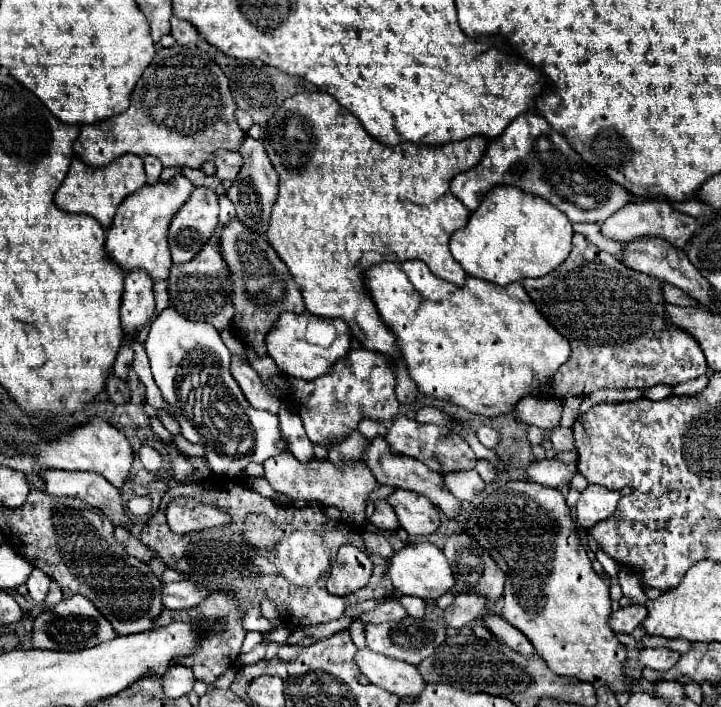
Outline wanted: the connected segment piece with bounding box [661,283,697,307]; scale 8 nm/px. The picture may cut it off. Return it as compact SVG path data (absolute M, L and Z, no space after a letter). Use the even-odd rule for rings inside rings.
M665 283L665 285L663 285L663 289L661 289L661 293L663 293L663 299L665 299L667 303L671 303L671 305L683 305L683 307L697 305L691 297L687 297L687 295L685 295L681 289L677 289L675 285Z

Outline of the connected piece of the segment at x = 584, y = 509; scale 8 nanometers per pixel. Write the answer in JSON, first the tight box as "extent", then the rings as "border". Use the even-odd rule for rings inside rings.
{"extent":[575,483,621,529],"border":[[[589,483],[587,489],[581,493],[581,497],[577,501],[577,507],[575,507],[577,523],[583,529],[589,529],[595,523],[611,517],[617,503],[619,503],[619,499],[621,499],[621,493],[611,491],[603,485]]]}

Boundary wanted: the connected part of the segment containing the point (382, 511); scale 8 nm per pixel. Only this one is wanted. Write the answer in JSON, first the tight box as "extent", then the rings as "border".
{"extent":[369,499,399,531],"border":[[[379,499],[373,505],[375,505],[375,511],[369,517],[371,525],[377,529],[383,529],[383,531],[397,531],[399,521],[397,521],[397,515],[393,513],[393,507],[385,499]]]}

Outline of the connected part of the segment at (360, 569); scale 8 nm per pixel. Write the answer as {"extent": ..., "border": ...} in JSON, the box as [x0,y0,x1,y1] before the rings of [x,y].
{"extent":[327,545,373,591],"border":[[[343,545],[337,551],[337,557],[331,565],[331,573],[327,579],[327,591],[357,591],[367,585],[373,571],[373,563],[367,553],[353,545]]]}

